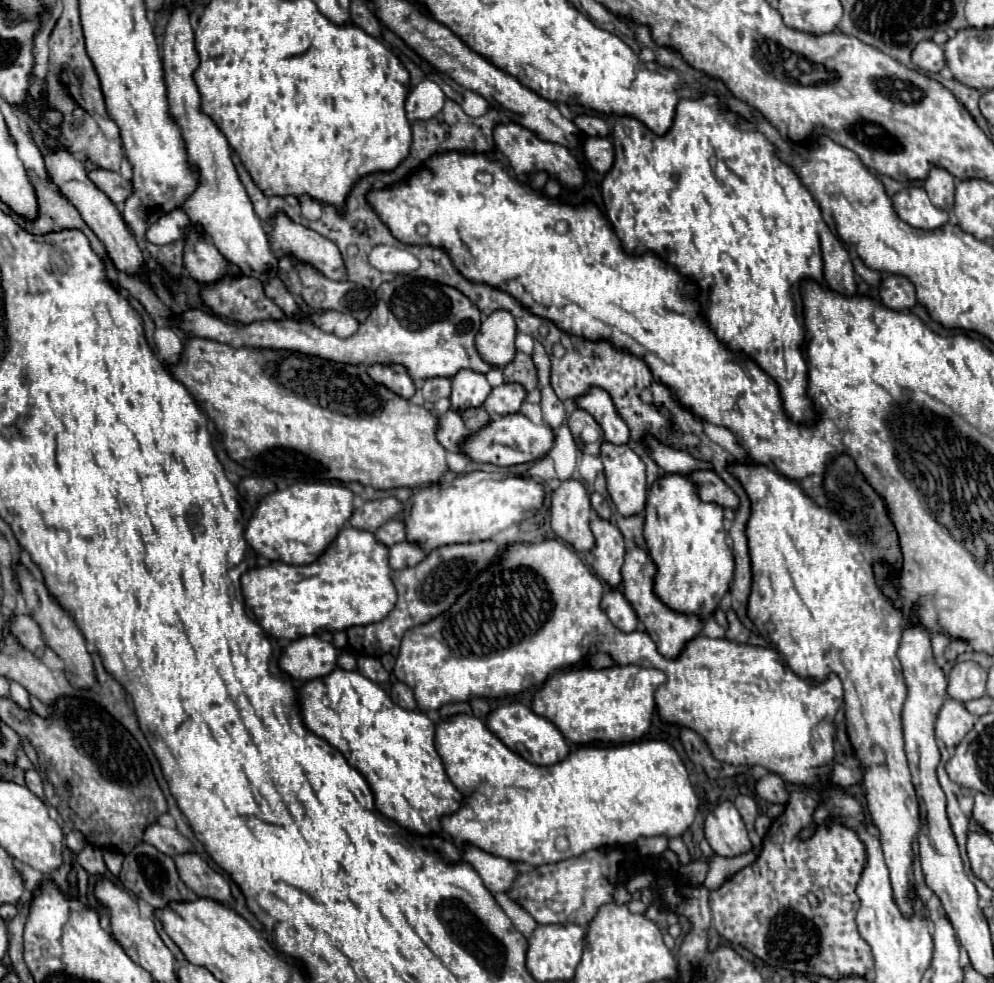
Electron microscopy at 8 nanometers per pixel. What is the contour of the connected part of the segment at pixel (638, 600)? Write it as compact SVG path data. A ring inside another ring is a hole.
M634 547L632 551L626 553L626 561L622 567L624 597L636 607L636 615L644 623L646 633L656 643L658 651L668 659L676 659L682 653L682 649L686 647L686 643L692 641L702 631L704 621L698 615L682 615L682 613L676 613L670 607L666 607L654 593L654 575L656 575L656 563L648 557L646 551Z

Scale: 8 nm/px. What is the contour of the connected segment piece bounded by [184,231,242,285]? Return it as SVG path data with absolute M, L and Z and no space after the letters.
M188 231L184 247L184 267L190 277L200 285L214 285L224 277L238 279L240 267L230 263L202 233Z

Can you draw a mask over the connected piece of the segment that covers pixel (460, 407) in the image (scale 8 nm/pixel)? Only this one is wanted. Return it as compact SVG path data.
M458 371L452 377L452 409L454 411L464 411L470 407L480 407L492 387L488 385L486 377L476 373L476 371Z

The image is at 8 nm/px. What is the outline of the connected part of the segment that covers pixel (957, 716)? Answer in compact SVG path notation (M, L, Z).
M954 699L946 701L936 719L936 739L944 741L948 751L952 753L954 747L964 739L964 735L974 727L976 717L966 711L966 707Z

